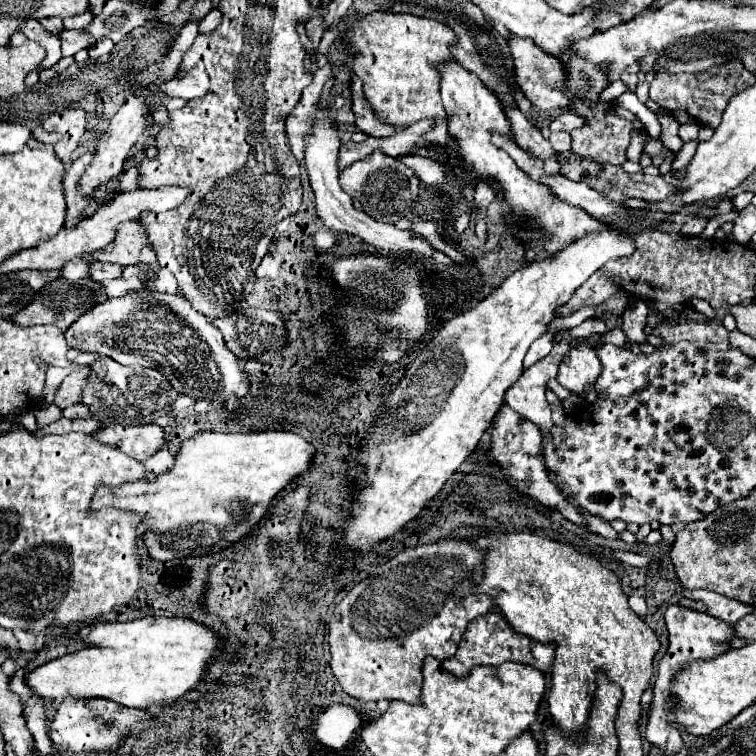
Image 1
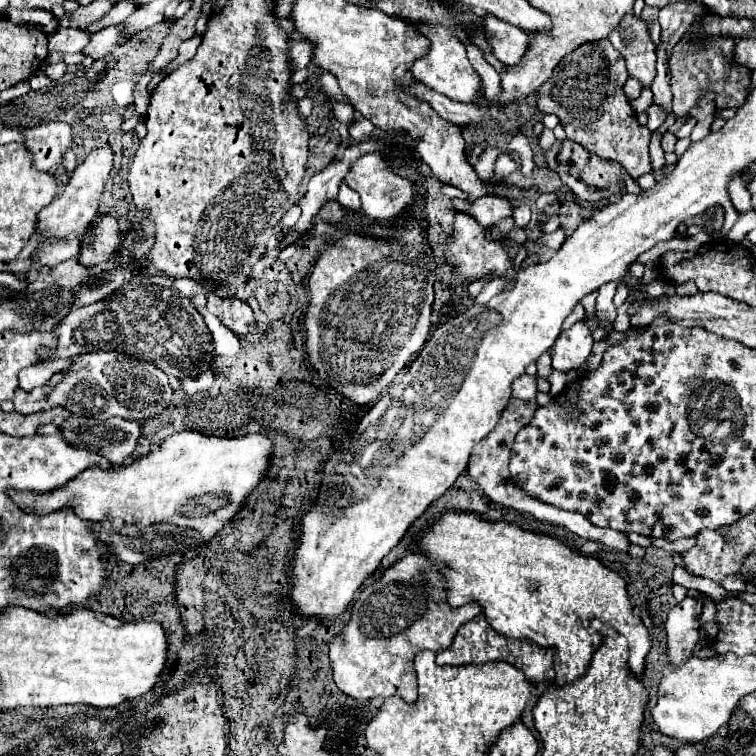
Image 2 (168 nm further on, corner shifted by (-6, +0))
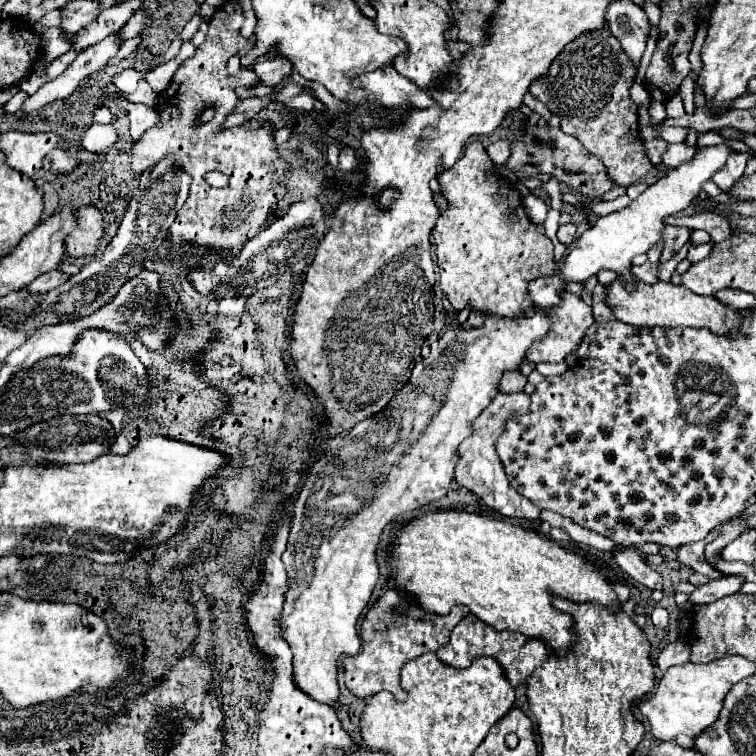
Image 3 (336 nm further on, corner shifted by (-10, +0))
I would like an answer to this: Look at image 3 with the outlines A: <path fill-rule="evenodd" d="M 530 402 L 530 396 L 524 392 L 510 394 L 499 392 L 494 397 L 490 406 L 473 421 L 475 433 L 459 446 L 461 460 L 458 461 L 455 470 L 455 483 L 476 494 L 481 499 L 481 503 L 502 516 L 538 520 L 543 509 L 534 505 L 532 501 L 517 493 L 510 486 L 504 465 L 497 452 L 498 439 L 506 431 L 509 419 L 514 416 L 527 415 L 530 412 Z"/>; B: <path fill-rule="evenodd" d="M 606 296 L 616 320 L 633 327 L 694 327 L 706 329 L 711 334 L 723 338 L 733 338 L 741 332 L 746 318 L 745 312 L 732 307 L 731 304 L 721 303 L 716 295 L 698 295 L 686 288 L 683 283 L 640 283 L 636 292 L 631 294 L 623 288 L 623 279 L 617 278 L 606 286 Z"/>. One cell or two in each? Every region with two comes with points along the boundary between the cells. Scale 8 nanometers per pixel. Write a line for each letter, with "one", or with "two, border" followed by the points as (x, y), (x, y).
A: one
B: one

